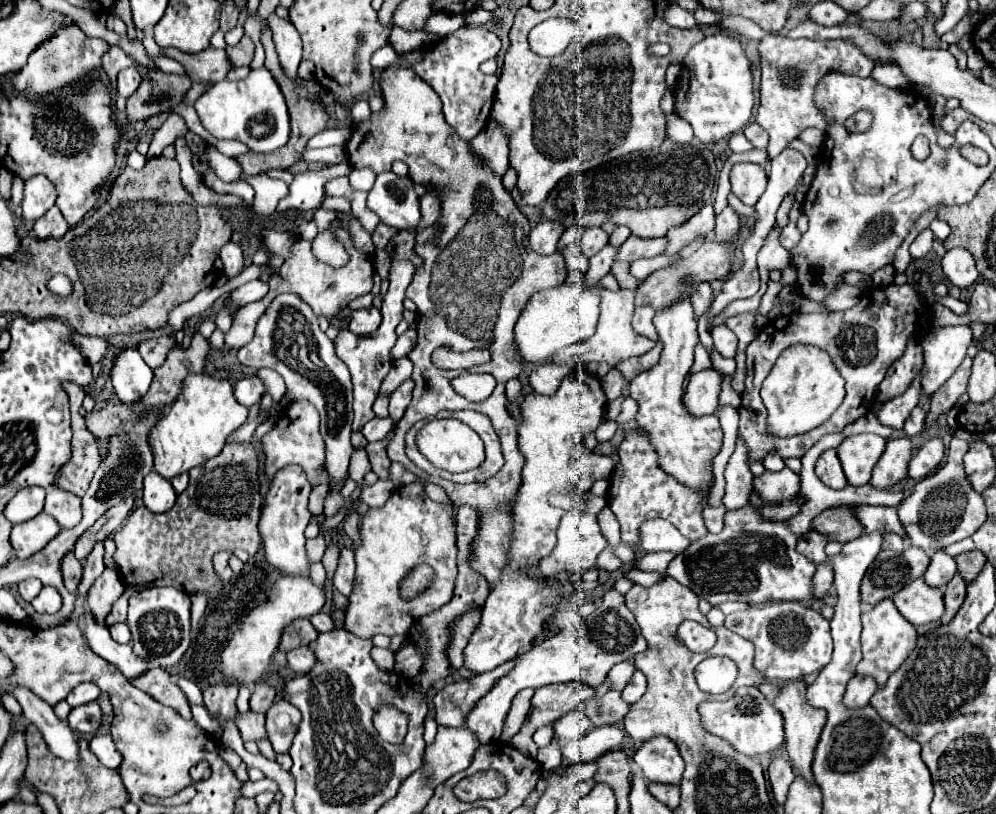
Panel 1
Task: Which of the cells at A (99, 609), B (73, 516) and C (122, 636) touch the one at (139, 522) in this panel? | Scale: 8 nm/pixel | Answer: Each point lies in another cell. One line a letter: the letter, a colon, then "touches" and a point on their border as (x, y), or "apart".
A: touches (119, 598)
B: apart
C: touches (117, 622)

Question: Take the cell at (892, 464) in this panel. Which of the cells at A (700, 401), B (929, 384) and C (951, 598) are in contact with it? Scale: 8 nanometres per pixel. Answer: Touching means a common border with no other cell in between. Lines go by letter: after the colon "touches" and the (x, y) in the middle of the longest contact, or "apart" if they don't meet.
A: apart
B: apart
C: apart

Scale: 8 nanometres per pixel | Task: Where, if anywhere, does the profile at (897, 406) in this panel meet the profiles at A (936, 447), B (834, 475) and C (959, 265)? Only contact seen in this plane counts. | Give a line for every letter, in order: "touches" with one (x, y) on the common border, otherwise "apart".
A: apart
B: apart
C: apart

